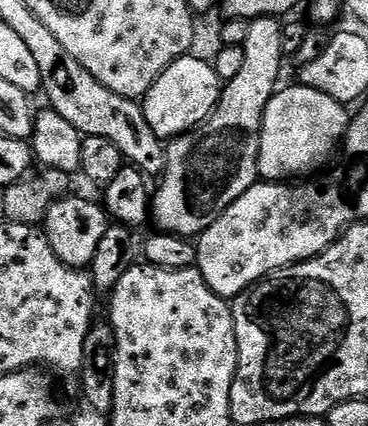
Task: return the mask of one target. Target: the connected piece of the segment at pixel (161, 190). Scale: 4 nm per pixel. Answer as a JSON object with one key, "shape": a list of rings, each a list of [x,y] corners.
{"shape":[[[256,18],[250,22],[248,40],[242,45],[244,68],[228,83],[225,83],[222,99],[213,114],[188,134],[183,134],[166,146],[166,169],[161,175],[162,183],[156,186],[152,194],[152,222],[159,231],[168,234],[179,234],[181,238],[197,239],[204,233],[248,188],[259,182],[261,164],[262,122],[265,112],[275,94],[280,89],[278,81],[282,78],[282,61],[286,58],[288,30],[281,26],[278,18]]]}

